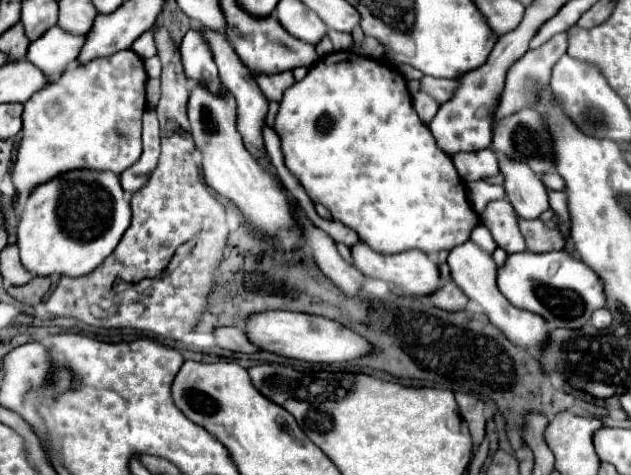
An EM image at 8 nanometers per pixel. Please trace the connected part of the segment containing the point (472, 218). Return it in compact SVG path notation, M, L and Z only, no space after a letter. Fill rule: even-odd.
M337 51L337 53L331 53L331 55L323 57L323 59L319 59L309 69L309 73L305 75L303 81L293 83L283 93L281 107L279 107L279 113L277 113L273 129L277 129L277 135L281 139L281 151L283 151L285 167L297 177L297 181L303 185L303 189L307 191L311 201L325 205L331 211L335 221L341 221L343 225L353 229L359 235L359 239L365 241L377 253L393 255L393 253L409 251L409 249L419 249L423 253L439 253L443 249L451 251L457 245L463 245L465 241L469 241L471 239L471 231L479 225L479 215L475 213L475 209L471 207L471 203L467 199L465 181L459 177L451 157L437 147L429 127L417 117L417 113L415 113L413 105L411 105L411 95L407 93L407 85L405 85L403 75L395 67L391 67L387 63L355 55L351 51Z

